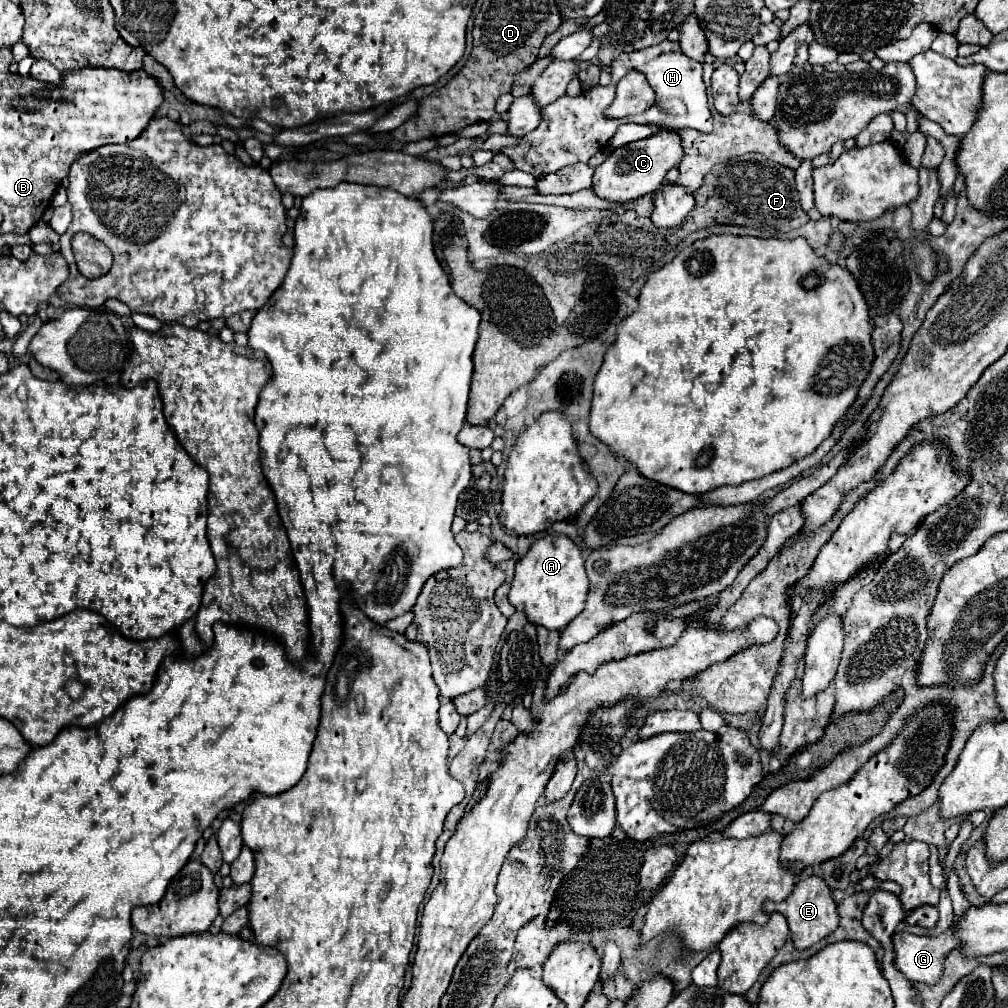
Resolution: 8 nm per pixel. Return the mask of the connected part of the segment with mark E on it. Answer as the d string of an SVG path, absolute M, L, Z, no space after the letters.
M808 876L804 880L800 880L794 888L794 892L782 900L782 902L766 902L764 904L766 912L780 912L786 916L788 926L790 926L790 936L794 940L794 946L798 950L810 948L812 944L820 942L822 938L826 938L830 932L834 932L838 928L838 910L836 904L832 900L832 890L826 886L826 882L820 876Z

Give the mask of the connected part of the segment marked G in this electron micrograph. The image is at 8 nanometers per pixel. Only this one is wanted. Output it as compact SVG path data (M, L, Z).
M950 926L938 936L916 936L910 932L896 934L896 968L912 982L936 984L942 978L946 956L960 944L954 930L956 928Z

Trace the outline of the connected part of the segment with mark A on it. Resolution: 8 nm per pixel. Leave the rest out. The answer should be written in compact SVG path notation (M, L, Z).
M546 534L538 538L516 564L516 574L510 584L510 604L524 612L526 618L548 630L562 630L584 608L588 596L588 576L580 548L564 534Z

